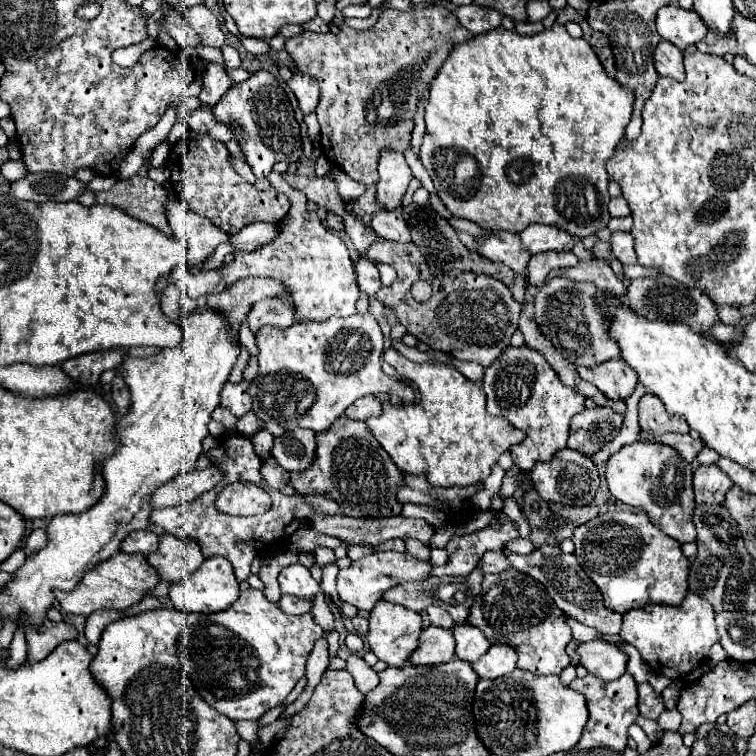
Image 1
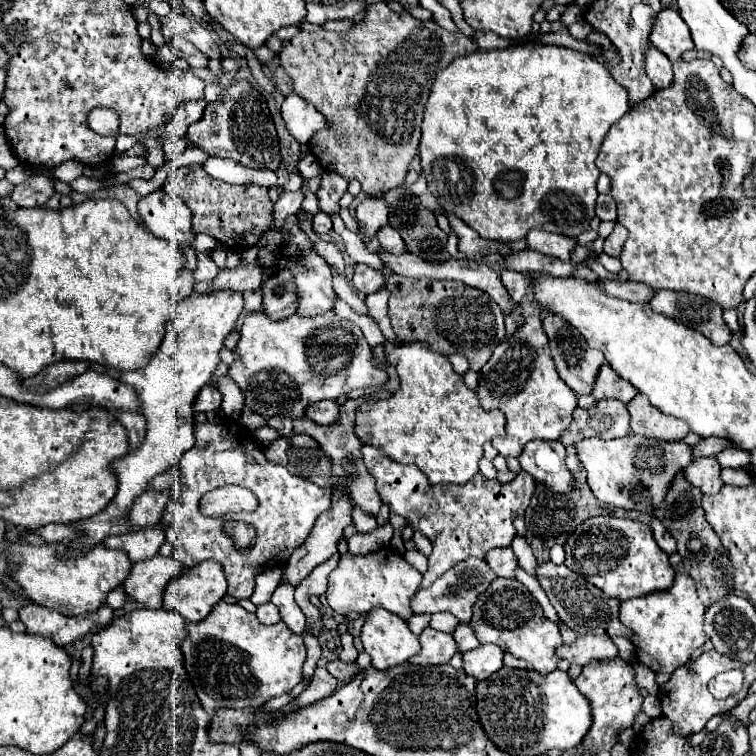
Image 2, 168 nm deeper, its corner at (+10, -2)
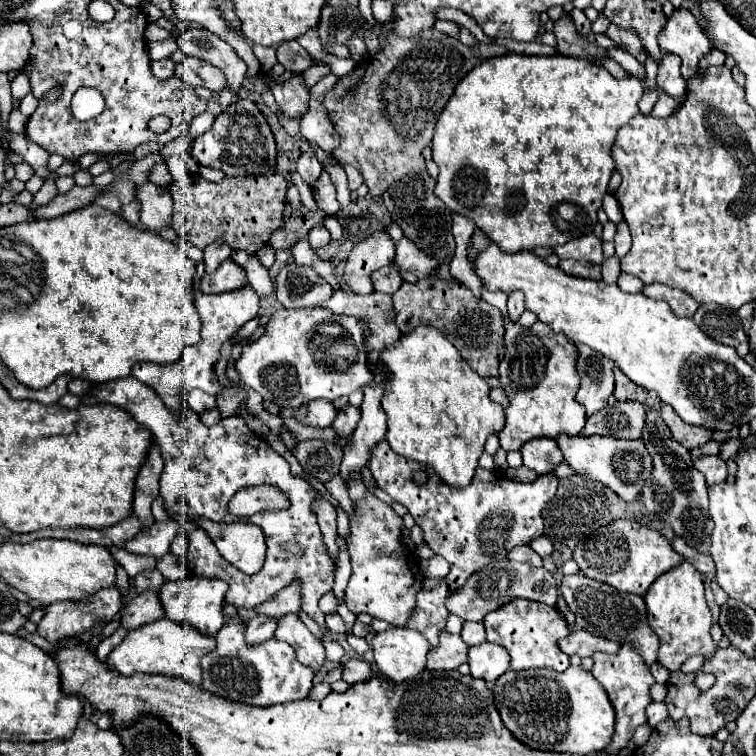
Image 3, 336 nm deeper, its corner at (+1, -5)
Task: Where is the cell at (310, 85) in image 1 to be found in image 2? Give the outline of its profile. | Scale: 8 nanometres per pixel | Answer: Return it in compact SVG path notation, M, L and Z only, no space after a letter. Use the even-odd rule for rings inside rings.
M294 92L286 96L282 104L282 118L286 122L288 132L300 144L308 144L318 130L330 128L330 122L314 106L310 106L310 102L298 98Z

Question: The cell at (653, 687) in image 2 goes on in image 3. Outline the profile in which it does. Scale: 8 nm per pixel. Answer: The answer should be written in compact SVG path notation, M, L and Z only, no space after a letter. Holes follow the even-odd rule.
M573 573L565 575L561 585L559 585L561 597L565 599L569 611L575 613L577 617L577 627L583 631L589 631L593 635L605 637L609 641L615 641L619 645L629 643L647 663L647 667L653 665L657 659L657 649L659 649L659 639L647 625L647 611L643 597L633 595L633 593L623 593L617 591L605 583L599 583L595 579L585 577L583 573Z

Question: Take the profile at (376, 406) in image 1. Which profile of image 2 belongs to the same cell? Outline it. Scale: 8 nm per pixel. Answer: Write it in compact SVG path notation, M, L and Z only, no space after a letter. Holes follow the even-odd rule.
M320 400L320 402L310 404L304 414L306 414L306 418L310 418L318 424L330 424L330 422L338 420L340 404L334 402L334 400Z

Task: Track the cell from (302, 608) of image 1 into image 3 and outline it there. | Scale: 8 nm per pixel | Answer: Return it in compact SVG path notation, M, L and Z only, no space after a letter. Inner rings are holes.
M253 617L249 623L247 623L247 631L245 631L245 637L247 637L247 643L261 643L261 641L267 641L275 635L275 625L277 621L267 621L267 617Z

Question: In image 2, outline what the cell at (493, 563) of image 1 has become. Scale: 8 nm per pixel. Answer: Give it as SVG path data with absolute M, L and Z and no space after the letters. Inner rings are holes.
M498 548L486 554L486 562L500 578L514 578L514 570L518 568L518 558L512 548Z

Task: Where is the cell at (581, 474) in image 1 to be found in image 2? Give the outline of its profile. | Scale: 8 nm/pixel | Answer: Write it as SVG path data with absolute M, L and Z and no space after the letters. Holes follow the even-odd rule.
M530 440L518 456L524 472L554 490L572 490L572 474L564 466L566 448L556 442Z

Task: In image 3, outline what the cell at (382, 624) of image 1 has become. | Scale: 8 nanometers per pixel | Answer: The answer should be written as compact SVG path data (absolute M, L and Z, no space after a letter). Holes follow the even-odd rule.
M391 627L377 633L373 643L377 669L395 683L413 679L423 667L431 645L419 631L405 627Z

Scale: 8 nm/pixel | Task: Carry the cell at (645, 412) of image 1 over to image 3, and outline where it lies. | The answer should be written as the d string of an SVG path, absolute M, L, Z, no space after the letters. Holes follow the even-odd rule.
M659 403L661 405L661 415L663 415L663 421L669 425L671 429L671 435L675 437L675 441L683 443L687 449L695 449L695 447L701 447L709 441L711 437L711 431L705 429L705 427L697 427L697 425L687 425L683 423L677 413L673 411L671 405L667 403Z

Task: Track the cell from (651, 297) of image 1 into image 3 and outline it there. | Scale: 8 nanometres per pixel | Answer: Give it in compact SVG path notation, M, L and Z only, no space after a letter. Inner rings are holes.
M703 303L695 311L693 321L711 339L715 339L715 341L719 341L723 345L735 347L739 357L745 357L749 353L747 335L743 333L741 319L733 309L727 309L727 307L721 307L721 305Z

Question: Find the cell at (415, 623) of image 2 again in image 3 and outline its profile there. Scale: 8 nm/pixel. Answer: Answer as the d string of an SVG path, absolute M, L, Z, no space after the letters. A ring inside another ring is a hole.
M381 441L371 451L369 471L375 477L379 489L389 493L393 501L407 507L415 523L423 529L425 543L449 561L449 575L441 585L425 587L417 593L417 607L405 627L417 629L427 637L431 647L439 645L439 631L445 627L449 611L445 607L445 597L451 587L459 587L465 579L483 569L493 559L505 557L515 545L525 545L533 537L543 535L543 519L541 509L553 499L557 491L557 477L555 475L541 475L533 483L513 483L505 475L497 471L477 469L473 481L465 489L447 487L433 469L411 461L407 457L395 455L387 441ZM417 471L427 473L427 483L417 485L413 475Z

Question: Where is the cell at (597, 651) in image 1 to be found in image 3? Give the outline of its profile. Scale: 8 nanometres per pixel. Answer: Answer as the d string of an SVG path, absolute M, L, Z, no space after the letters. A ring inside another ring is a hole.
M577 629L575 633L569 633L569 637L565 637L565 639L559 641L559 649L563 653L567 653L569 657L573 657L573 655L591 657L597 651L617 653L619 651L619 645L615 645L613 641L607 641L603 637L597 637L593 633L587 633L587 631Z

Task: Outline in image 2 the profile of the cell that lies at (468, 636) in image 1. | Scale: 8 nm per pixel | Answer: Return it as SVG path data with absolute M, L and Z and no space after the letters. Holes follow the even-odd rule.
M458 624L452 636L454 636L454 640L458 642L460 652L468 652L468 650L480 646L480 642L478 642L478 638L474 636L474 630L472 630L470 624Z

